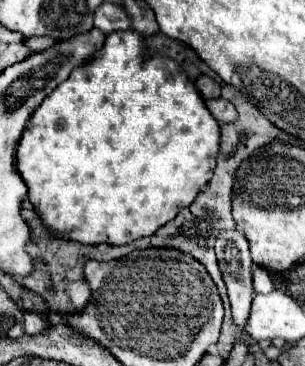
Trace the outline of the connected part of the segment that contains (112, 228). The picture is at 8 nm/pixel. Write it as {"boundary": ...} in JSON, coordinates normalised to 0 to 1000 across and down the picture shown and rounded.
{"boundary":[[[387,82],[354,93],[341,131],[282,175],[269,175],[262,186],[243,186],[230,213],[170,246],[170,257],[125,290],[125,301],[105,311],[105,322],[79,344],[79,366],[66,372],[66,388],[59,388],[52,454],[79,503],[92,508],[92,546],[105,552],[111,579],[125,585],[125,596],[164,634],[184,634],[190,650],[223,650],[262,667],[341,661],[367,672],[400,672],[472,645],[498,645],[525,617],[570,601],[570,590],[597,568],[610,568],[695,486],[695,459],[708,448],[708,421],[721,404],[715,333],[669,290],[669,273],[656,268],[636,230],[616,219],[610,197],[590,186],[584,169],[557,158],[531,158],[531,153],[472,158],[466,131],[472,131],[472,115],[433,82]]]}

